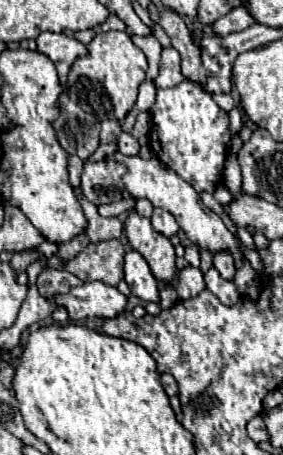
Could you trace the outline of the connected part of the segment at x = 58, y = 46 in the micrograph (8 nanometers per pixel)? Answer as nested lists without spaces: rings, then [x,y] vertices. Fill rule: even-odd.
[[[42,32],[36,38],[38,52],[46,54],[56,70],[58,70],[58,80],[64,84],[66,76],[74,64],[74,60],[82,54],[86,54],[86,46],[74,38],[68,38],[64,34],[54,34],[54,32]]]

